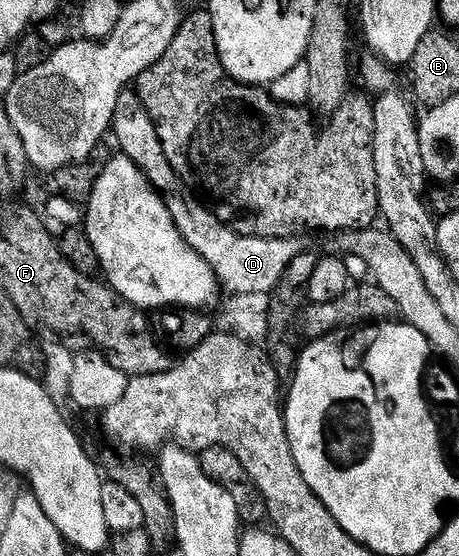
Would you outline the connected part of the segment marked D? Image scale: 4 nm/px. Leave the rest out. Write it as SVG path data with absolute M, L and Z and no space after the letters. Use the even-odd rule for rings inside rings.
M126 90L119 94L111 132L112 135L117 135L117 144L121 147L118 149L144 170L153 187L164 196L175 226L183 234L185 241L212 266L220 285L224 289L226 287L228 293L272 293L279 278L283 278L283 270L287 270L287 266L291 264L291 258L306 251L307 244L301 238L278 238L260 234L244 236L243 233L228 228L207 205L200 204L189 193L190 185L181 179L167 160L157 126L136 91Z

